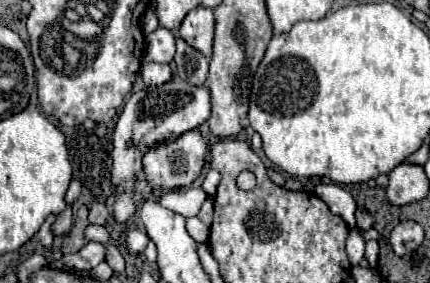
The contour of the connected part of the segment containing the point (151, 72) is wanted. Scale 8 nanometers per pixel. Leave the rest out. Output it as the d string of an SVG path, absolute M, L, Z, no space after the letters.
M153 62L145 63L140 74L145 85L161 85L171 79L169 65L159 65L159 63Z

